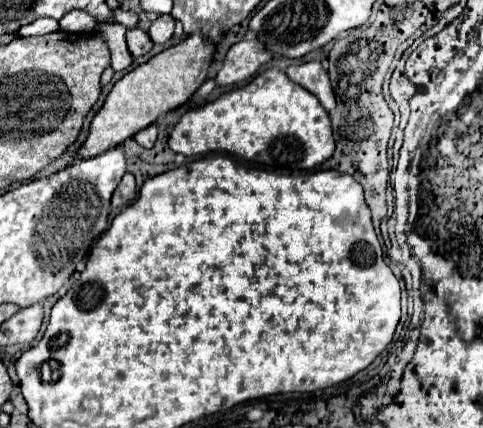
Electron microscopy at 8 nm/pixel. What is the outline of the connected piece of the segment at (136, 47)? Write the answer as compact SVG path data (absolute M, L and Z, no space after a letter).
M129 28L129 30L127 30L127 46L129 46L129 52L137 58L137 56L147 54L147 52L151 50L153 42L151 42L151 38L149 38L143 30L139 30L139 28Z

